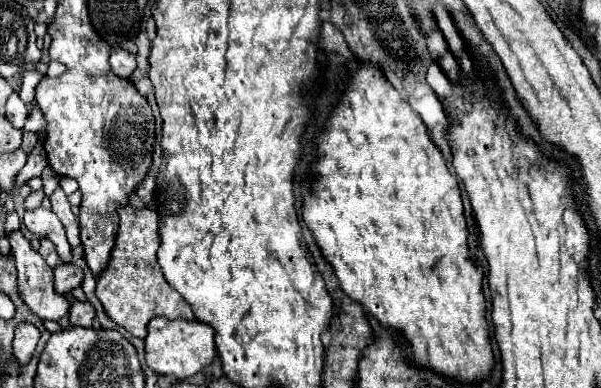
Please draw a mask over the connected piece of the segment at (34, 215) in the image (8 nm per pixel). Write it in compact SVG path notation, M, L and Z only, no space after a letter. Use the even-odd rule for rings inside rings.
M47 208L27 210L23 222L29 232L41 238L49 238L55 244L61 262L71 262L71 246L67 242L65 228L61 226L61 220L57 218L57 214L53 214L53 210L47 210Z

